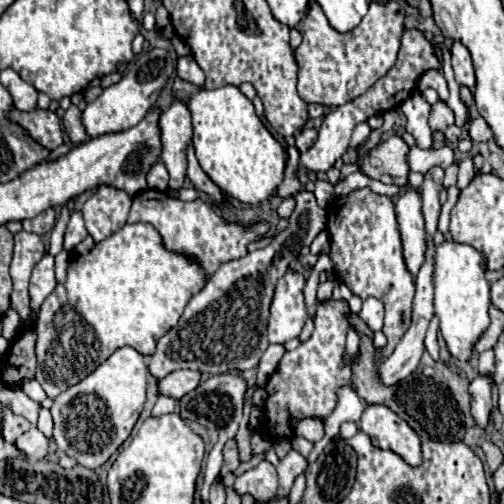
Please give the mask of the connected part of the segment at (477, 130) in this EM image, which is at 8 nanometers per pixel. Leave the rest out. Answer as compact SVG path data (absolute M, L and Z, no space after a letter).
M478 116L478 118L474 118L474 120L470 122L468 134L470 134L472 142L488 142L488 140L492 138L492 130L490 130L488 122L486 122L482 116Z

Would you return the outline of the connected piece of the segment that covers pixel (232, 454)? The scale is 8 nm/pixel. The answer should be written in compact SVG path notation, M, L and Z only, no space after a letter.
M228 440L224 444L224 466L220 470L220 478L226 474L226 472L232 472L240 466L240 460L238 460L238 446L236 446L236 440Z

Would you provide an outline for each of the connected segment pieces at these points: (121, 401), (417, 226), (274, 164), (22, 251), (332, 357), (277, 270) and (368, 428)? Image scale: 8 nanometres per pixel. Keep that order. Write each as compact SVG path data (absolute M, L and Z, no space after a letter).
M124 346L84 380L58 394L50 408L54 418L52 440L56 446L84 468L94 470L102 466L130 436L142 412L146 400L146 376L148 368L144 356L130 346Z
M414 188L402 192L394 202L402 244L404 244L404 260L412 274L416 274L418 268L422 266L424 250L426 250L426 232L424 232L424 218L420 206L422 206L422 198L420 192Z
M222 86L216 90L202 88L192 96L188 108L192 112L196 158L210 180L218 184L224 194L244 204L268 200L284 180L286 152L260 122L252 102L236 86Z
M18 232L14 234L14 258L10 266L10 276L14 282L12 290L12 306L18 310L22 318L30 316L30 298L28 298L28 280L34 270L34 266L40 262L40 258L46 254L42 238L32 232Z
M328 300L318 306L316 318L314 318L314 332L308 342L300 344L296 350L286 352L280 360L278 370L270 376L266 390L266 416L264 416L264 430L274 436L290 436L292 426L302 416L316 416L326 418L334 406L336 406L336 390L344 384L350 384L350 364L342 362L344 356L344 344L346 344L346 332L348 332L348 316L350 308L344 300Z
M300 190L294 194L294 200L296 208L288 218L288 226L266 248L222 264L210 276L206 288L188 302L178 326L158 340L158 348L150 356L148 366L156 378L178 368L200 370L204 374L224 374L230 370L242 372L260 364L260 358L268 348L266 328L276 282L284 276L300 250L310 246L312 240L326 228L326 210L316 204L312 192Z
M368 404L360 418L360 430L370 436L372 444L382 450L392 450L410 466L422 462L418 434L390 408L382 404Z

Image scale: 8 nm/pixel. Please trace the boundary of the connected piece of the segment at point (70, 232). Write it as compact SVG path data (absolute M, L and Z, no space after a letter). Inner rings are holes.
M72 212L72 214L70 214L68 228L66 228L66 234L64 234L64 250L72 250L72 248L78 246L86 236L88 236L88 232L86 232L82 214L80 214L80 212Z

